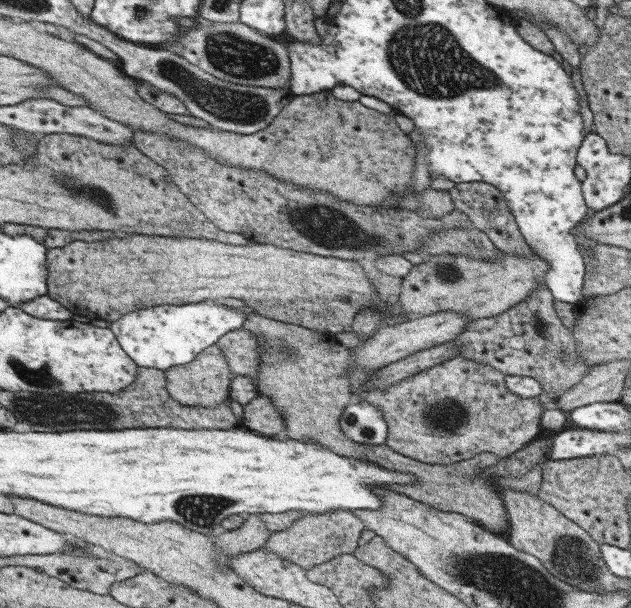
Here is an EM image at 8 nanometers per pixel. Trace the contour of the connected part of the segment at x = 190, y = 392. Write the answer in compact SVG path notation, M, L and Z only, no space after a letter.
M211 345L209 349L201 351L189 365L175 365L165 371L165 377L169 377L169 393L173 397L179 397L177 401L183 405L203 405L203 407L213 407L221 405L223 401L229 399L229 389L233 387L235 375L229 369L229 357L225 357L225 349L221 345Z

